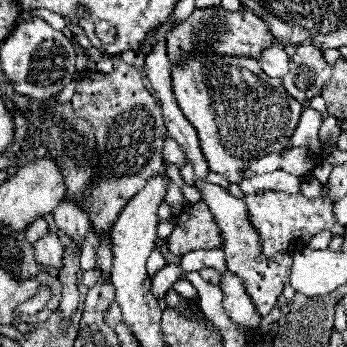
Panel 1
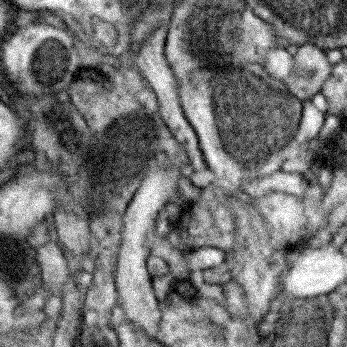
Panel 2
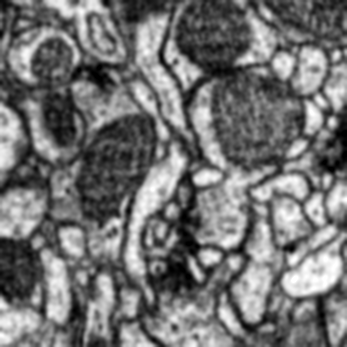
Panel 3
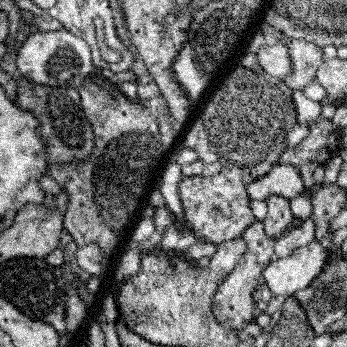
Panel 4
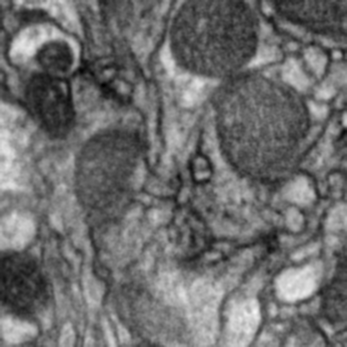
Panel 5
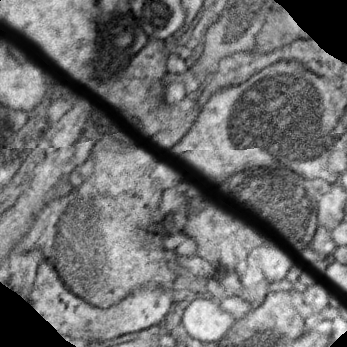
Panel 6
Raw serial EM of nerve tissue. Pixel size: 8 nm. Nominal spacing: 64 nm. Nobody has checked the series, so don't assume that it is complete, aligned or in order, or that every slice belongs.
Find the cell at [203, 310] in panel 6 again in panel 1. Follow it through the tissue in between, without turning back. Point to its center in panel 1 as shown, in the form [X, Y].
[314, 272]

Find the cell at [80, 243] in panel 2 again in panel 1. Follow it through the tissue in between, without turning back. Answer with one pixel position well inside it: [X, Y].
[69, 218]

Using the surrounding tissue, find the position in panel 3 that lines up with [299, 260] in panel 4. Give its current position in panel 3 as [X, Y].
[312, 268]

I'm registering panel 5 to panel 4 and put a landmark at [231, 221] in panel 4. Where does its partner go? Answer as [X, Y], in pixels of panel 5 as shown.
[241, 227]

